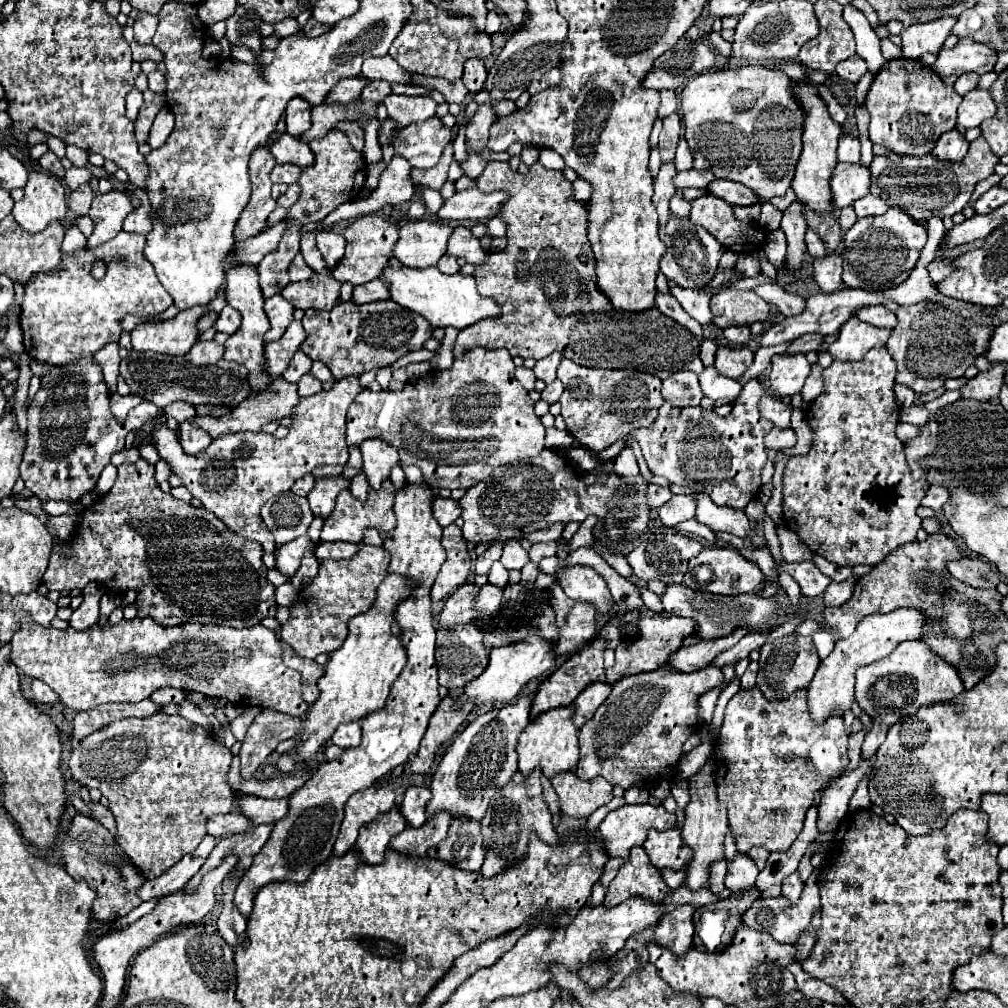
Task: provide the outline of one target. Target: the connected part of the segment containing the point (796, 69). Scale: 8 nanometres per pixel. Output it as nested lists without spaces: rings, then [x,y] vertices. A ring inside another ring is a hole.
[[[780,60],[780,68],[798,82],[796,88],[796,98],[798,102],[804,106],[806,112],[806,120],[804,120],[804,134],[802,134],[802,156],[798,160],[796,166],[796,176],[792,180],[792,190],[796,194],[796,200],[800,200],[802,204],[806,204],[808,208],[812,208],[818,216],[836,216],[838,208],[832,202],[832,190],[830,190],[830,178],[832,178],[832,170],[836,168],[836,146],[838,146],[838,138],[842,134],[840,124],[836,124],[830,114],[828,108],[824,104],[824,100],[818,96],[818,90],[814,84],[806,82],[806,70],[790,60]]]

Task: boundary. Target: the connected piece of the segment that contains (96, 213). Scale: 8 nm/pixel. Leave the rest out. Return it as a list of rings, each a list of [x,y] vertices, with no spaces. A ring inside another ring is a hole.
[[[96,177],[91,178],[90,186],[94,196],[88,216],[92,218],[96,228],[94,228],[92,236],[88,238],[87,246],[94,248],[94,246],[100,246],[106,240],[114,238],[122,230],[122,222],[134,210],[134,206],[126,192],[110,190],[106,194],[100,194]]]

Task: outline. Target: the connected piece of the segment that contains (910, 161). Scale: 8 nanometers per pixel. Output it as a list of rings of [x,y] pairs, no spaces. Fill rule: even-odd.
[[[982,136],[970,144],[968,154],[960,162],[946,162],[930,156],[920,156],[920,158],[904,158],[898,154],[874,156],[870,164],[872,172],[870,192],[874,196],[884,198],[884,202],[888,202],[890,208],[900,208],[918,222],[926,222],[932,216],[938,218],[954,216],[956,212],[962,212],[962,208],[968,204],[974,186],[980,180],[994,174],[994,166],[998,162],[1000,158],[996,158],[990,152],[990,146]]]

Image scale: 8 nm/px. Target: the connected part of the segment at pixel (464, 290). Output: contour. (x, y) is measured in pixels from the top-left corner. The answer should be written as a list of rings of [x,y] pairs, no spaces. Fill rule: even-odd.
[[[388,266],[388,270],[384,270],[384,274],[380,274],[380,280],[384,280],[388,284],[390,300],[394,300],[396,304],[400,304],[412,312],[422,314],[436,328],[454,326],[454,328],[462,330],[482,318],[500,314],[500,308],[494,298],[480,298],[474,276],[464,276],[460,272],[448,276],[448,274],[442,274],[436,266],[424,268],[424,270],[412,270],[408,266],[400,266],[400,268]]]

